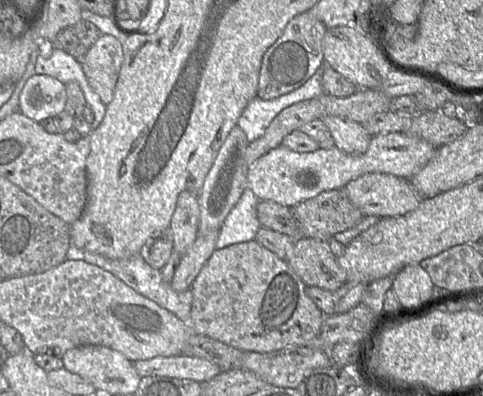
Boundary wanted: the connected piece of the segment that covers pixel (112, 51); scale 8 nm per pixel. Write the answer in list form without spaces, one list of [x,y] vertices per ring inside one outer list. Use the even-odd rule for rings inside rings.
[[[102,34],[89,48],[82,64],[90,87],[105,105],[113,99],[122,64],[122,44],[109,34]]]

